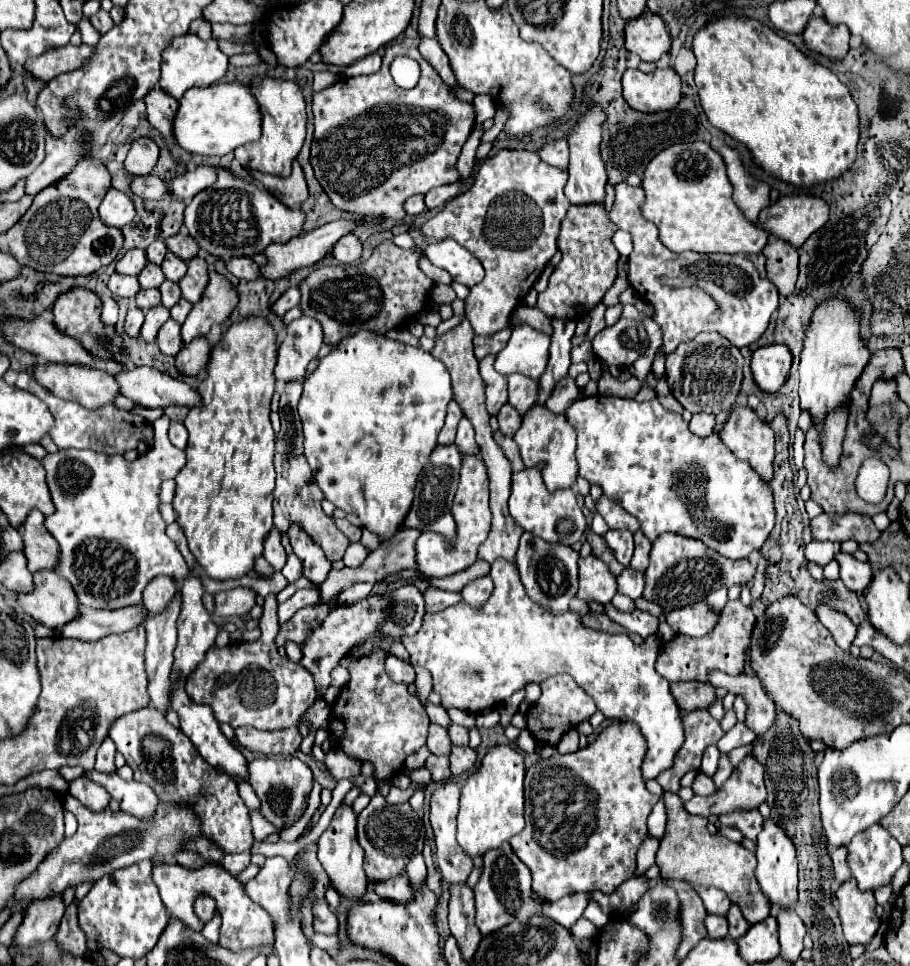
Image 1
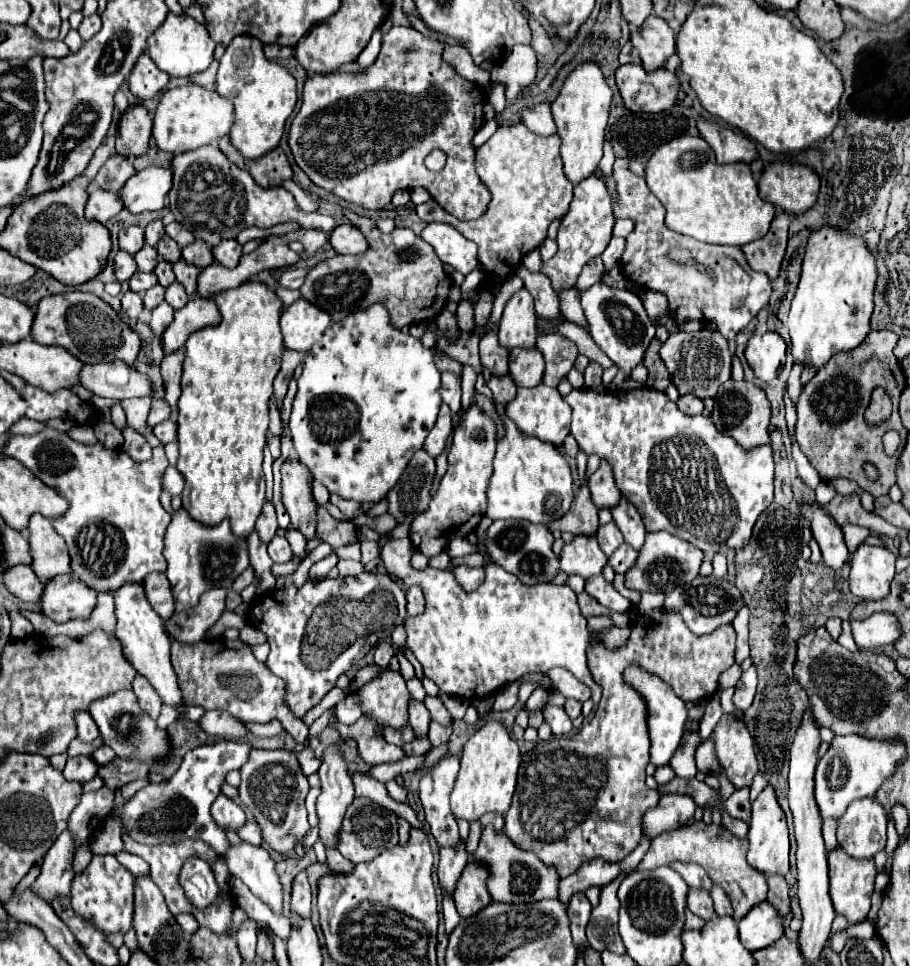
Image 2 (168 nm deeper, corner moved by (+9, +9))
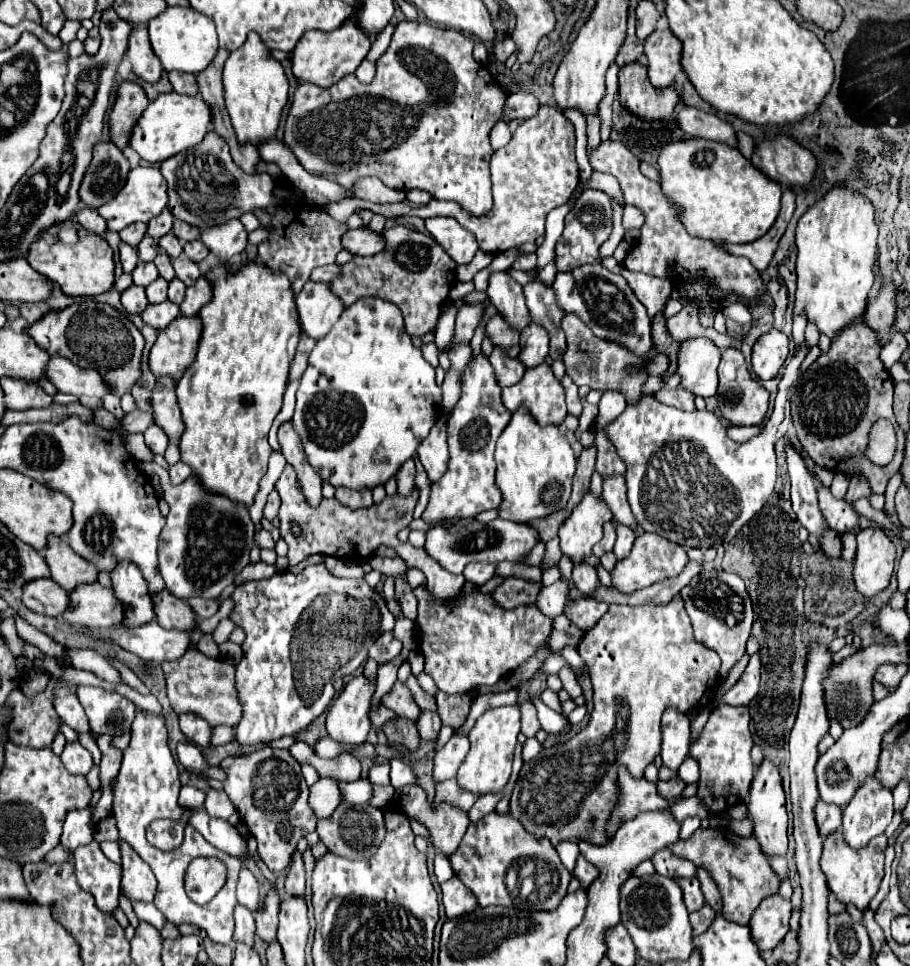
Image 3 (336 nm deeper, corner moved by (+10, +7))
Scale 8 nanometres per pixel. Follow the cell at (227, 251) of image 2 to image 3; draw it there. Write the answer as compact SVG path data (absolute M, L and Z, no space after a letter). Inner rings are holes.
M227 221L225 225L215 225L201 233L203 243L219 261L229 261L233 255L241 253L247 245L247 231L241 221Z

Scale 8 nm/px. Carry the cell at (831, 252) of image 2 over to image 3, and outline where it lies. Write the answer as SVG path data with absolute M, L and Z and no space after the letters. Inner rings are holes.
M835 185L799 219L795 243L799 249L795 313L805 313L821 333L833 339L839 329L861 319L865 313L867 297L875 281L875 207L863 193Z

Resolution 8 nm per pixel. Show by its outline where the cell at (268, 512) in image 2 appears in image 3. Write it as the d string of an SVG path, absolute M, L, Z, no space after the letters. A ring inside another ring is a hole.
M277 491L269 493L269 497L267 497L267 505L265 505L265 517L267 517L269 521L277 517L277 511L279 511L279 503L281 503L281 499L279 499L279 493L277 493Z

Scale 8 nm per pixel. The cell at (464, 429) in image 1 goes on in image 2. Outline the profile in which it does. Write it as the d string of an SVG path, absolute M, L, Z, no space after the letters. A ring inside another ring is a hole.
M442 373L442 399L454 413L460 411L460 379L454 373Z

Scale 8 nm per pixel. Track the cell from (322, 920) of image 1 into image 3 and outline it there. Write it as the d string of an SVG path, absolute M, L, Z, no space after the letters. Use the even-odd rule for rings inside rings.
M299 851L293 853L291 857L291 865L289 865L289 873L285 879L285 891L287 895L303 895L305 891L305 869L303 869L303 857Z

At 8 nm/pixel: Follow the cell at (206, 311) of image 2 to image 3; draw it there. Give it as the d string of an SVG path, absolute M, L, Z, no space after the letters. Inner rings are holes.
M179 315L169 327L159 331L159 337L149 353L149 369L159 377L181 379L181 373L193 365L197 341L201 337L199 317Z

